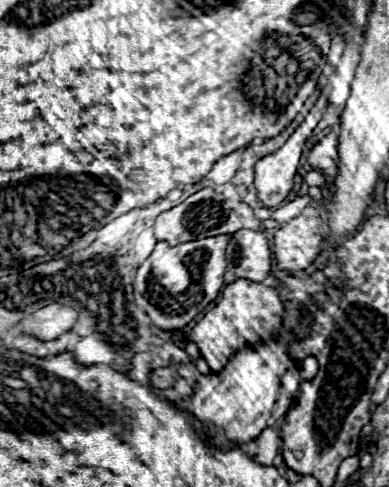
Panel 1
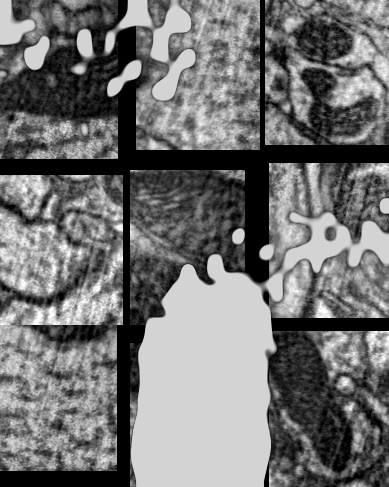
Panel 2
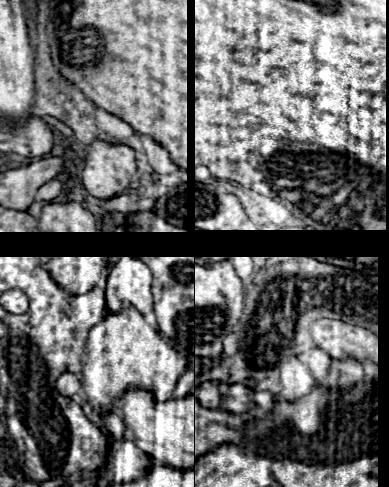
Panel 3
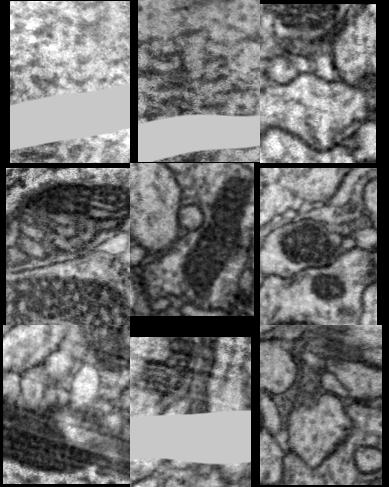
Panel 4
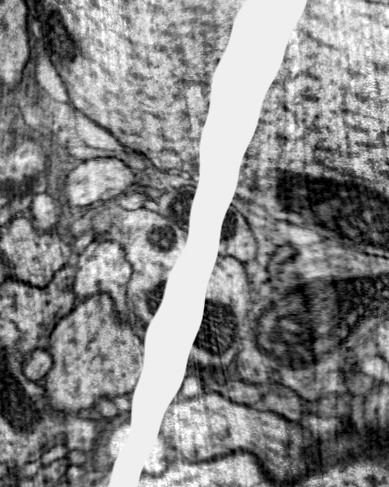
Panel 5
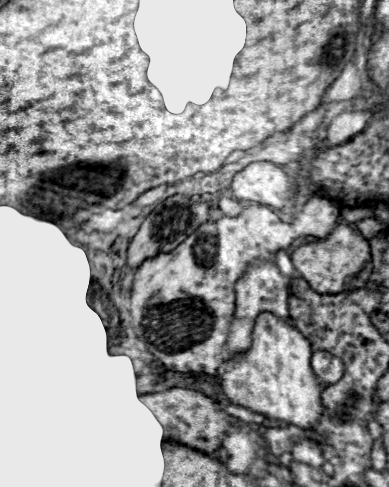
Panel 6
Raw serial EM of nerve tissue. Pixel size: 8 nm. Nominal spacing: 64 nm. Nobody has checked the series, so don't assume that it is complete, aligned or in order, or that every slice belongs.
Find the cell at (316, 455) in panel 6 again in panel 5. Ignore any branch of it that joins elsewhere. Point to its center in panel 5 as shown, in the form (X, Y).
(58, 453)

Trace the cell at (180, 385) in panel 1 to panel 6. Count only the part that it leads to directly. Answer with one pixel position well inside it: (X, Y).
(142, 385)

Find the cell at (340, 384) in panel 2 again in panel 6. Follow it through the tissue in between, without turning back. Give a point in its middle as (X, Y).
(327, 371)

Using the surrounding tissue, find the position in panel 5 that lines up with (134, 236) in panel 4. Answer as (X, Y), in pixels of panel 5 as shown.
(100, 382)

